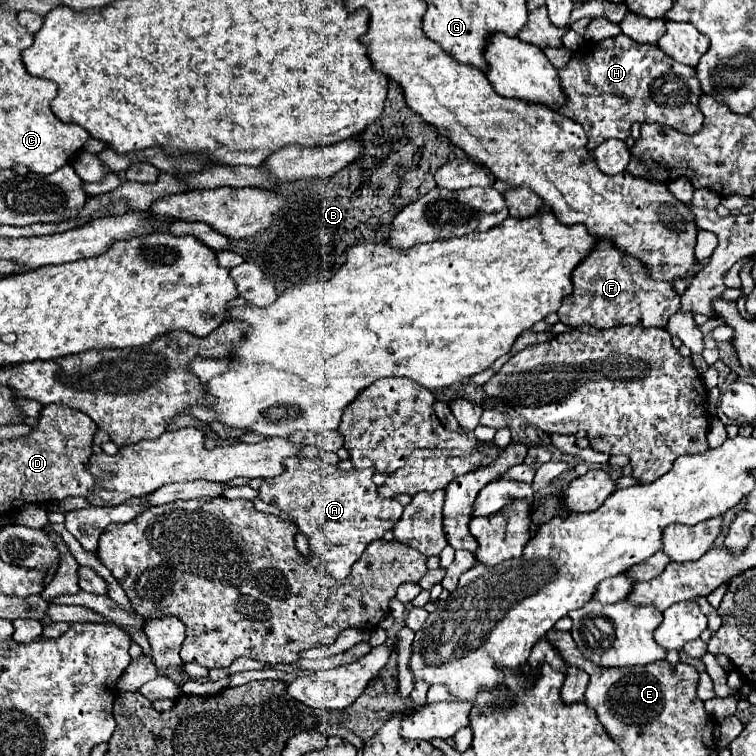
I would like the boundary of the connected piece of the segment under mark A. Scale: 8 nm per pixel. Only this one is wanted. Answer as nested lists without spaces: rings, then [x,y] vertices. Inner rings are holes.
[[[289,457],[283,461],[285,471],[279,477],[265,479],[259,487],[259,499],[275,505],[293,519],[309,541],[311,551],[321,557],[327,573],[333,579],[347,579],[353,563],[363,555],[365,547],[381,539],[385,531],[403,513],[403,505],[393,499],[381,499],[377,485],[373,483],[375,469],[351,469],[341,471],[335,465],[325,463],[321,457]]]

